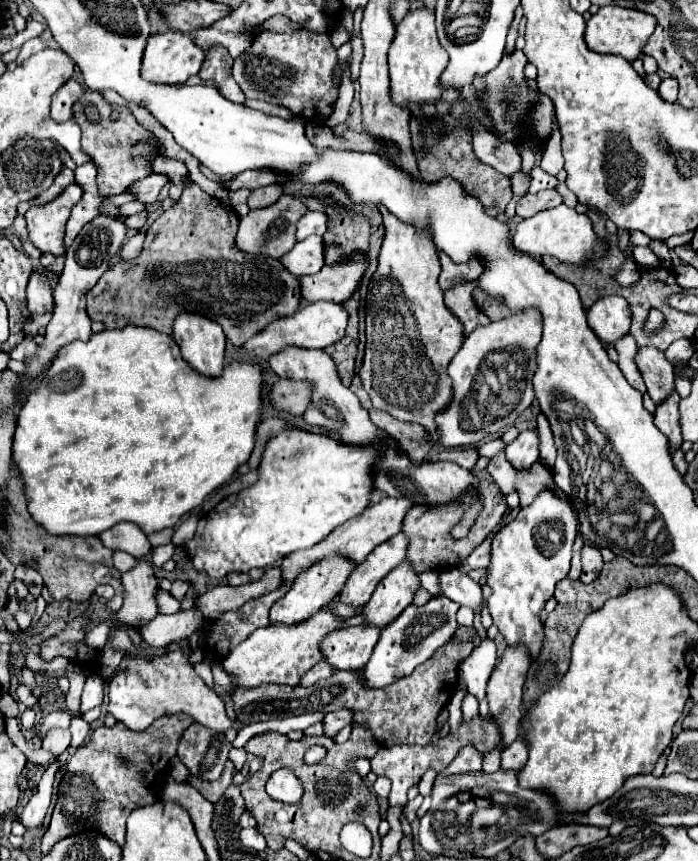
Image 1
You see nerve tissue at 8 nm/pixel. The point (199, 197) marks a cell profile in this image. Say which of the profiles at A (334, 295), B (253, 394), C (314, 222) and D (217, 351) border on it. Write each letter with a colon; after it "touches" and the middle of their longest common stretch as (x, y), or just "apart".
A: touches (299, 291)
B: touches (141, 325)
C: apart
D: touches (204, 317)

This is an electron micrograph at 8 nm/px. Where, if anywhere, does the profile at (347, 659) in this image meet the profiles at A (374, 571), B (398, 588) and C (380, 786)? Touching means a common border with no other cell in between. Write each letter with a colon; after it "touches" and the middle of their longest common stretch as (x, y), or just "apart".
A: apart
B: touches (372, 626)
C: apart

